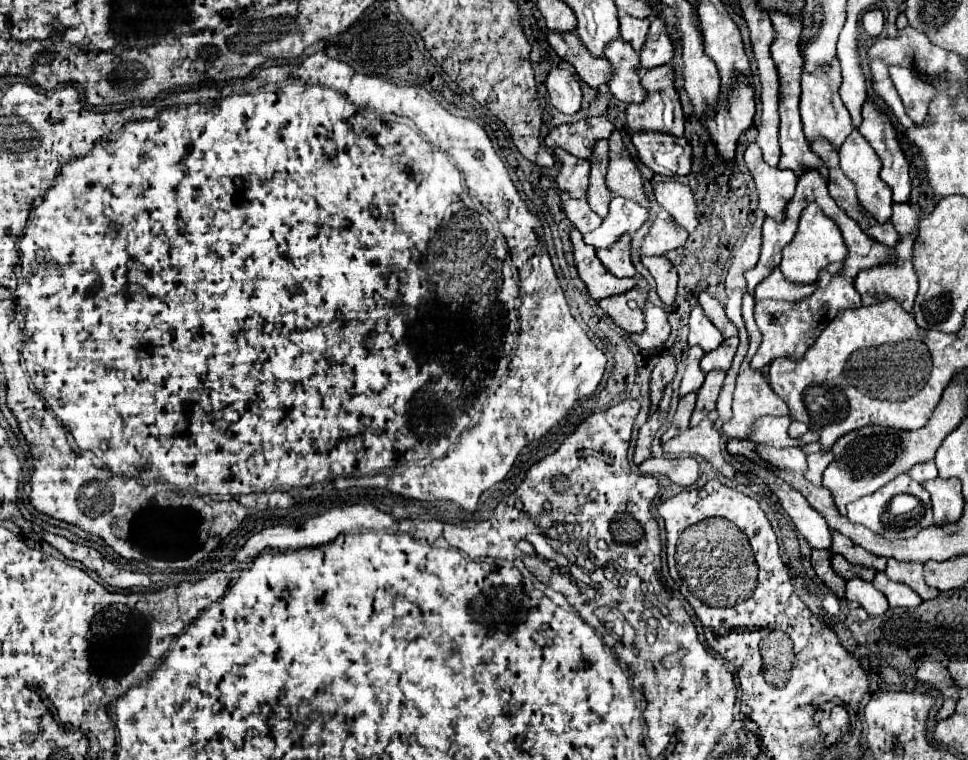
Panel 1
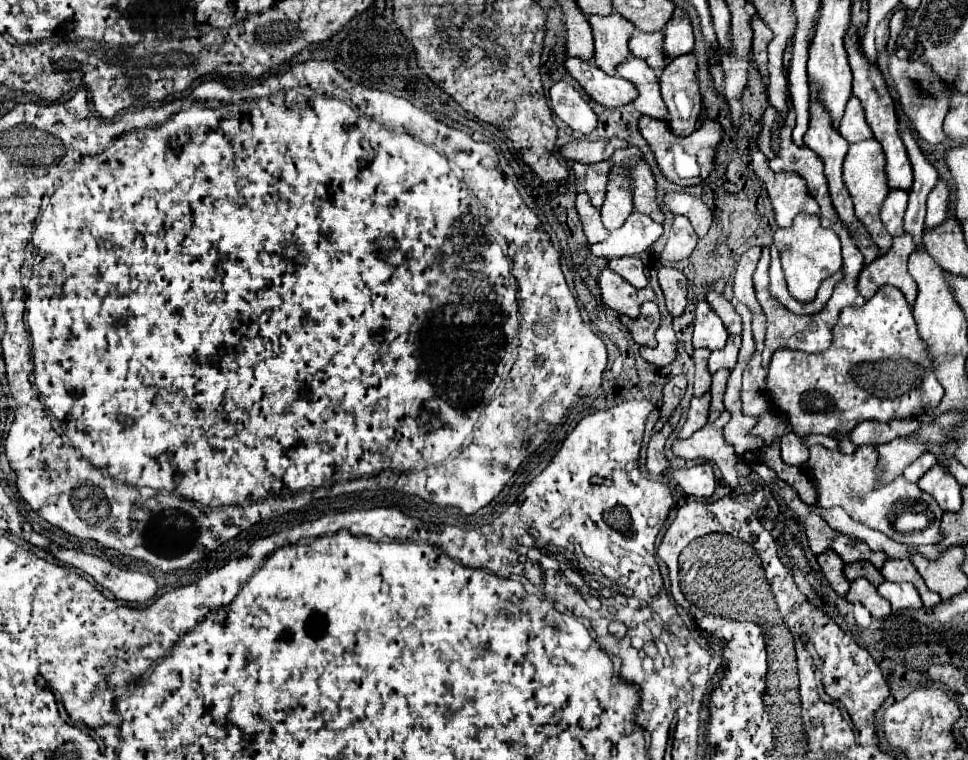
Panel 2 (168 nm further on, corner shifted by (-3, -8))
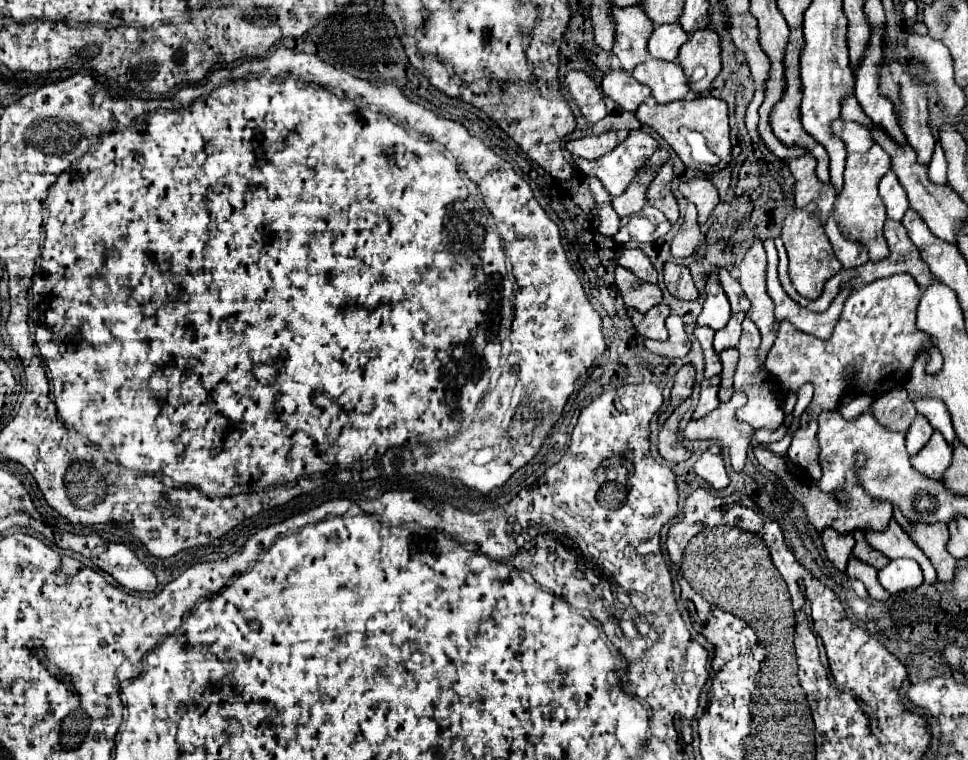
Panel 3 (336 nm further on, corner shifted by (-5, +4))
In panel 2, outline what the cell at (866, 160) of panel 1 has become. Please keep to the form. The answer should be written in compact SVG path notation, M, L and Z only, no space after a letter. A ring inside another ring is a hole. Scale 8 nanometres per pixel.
M876 139L850 145L848 155L844 159L844 183L846 183L846 189L848 189L850 197L852 197L856 217L866 227L866 231L870 233L874 245L878 247L878 257L884 255L892 245L892 237L890 237L890 233L886 231L886 227L884 227L884 223L880 219L880 205L886 199L890 189L888 189L888 181L886 181L886 159L884 159L882 147L878 145Z

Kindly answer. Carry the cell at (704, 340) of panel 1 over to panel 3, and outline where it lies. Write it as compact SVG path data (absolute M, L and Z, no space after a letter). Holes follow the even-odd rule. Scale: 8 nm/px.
M712 273L706 283L706 301L702 307L702 313L698 315L696 325L698 327L710 327L714 331L722 329L730 319L730 303L724 295L724 289L720 287L718 273Z

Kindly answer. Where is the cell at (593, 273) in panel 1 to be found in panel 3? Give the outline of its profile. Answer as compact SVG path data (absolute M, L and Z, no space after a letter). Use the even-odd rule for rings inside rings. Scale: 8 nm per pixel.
M618 265L614 269L614 277L616 277L616 287L618 287L626 307L634 307L640 313L646 313L648 309L652 309L654 305L658 305L662 301L662 291L658 285L640 281L628 269Z

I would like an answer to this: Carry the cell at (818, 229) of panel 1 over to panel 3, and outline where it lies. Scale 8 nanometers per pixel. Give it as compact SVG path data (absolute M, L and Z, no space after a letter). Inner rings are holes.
M808 203L802 209L794 209L786 217L780 237L788 251L788 259L790 259L788 273L790 273L790 281L794 285L794 289L806 299L820 297L824 283L842 269L840 261L834 257L834 249L824 233L824 225L820 221L820 209L814 203Z

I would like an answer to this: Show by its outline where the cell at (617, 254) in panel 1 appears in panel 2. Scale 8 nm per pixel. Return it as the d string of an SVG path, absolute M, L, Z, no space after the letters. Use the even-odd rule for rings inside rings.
M620 257L620 259L612 259L608 265L614 273L618 273L620 277L624 277L630 285L644 289L648 285L648 279L644 275L644 265L638 257Z

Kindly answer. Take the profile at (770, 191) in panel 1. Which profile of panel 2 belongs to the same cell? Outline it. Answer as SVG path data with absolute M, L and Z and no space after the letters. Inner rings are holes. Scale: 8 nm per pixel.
M756 151L752 155L752 167L754 167L754 173L758 175L758 179L764 181L764 185L768 189L768 195L770 195L770 201L772 201L774 213L776 213L776 223L780 227L790 227L794 217L800 211L806 211L806 205L810 201L806 181L794 171L774 173L768 167L766 155L760 151Z

